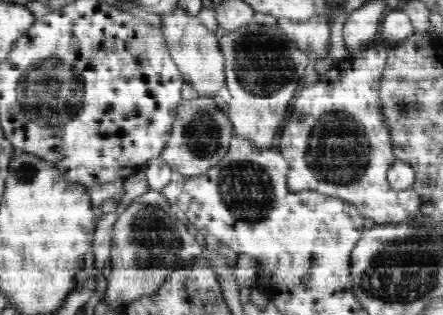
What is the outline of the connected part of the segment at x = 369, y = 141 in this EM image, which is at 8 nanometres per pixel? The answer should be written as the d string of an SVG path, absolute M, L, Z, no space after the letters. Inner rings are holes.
M380 37L367 46L363 58L349 58L335 63L331 69L319 75L315 84L299 91L291 104L291 114L279 134L279 148L288 164L288 187L291 190L321 190L329 196L339 196L351 202L364 218L371 218L376 224L403 223L417 214L422 200L409 187L395 190L387 181L387 172L397 159L393 152L389 128L382 117L379 101L379 81L386 68L389 47ZM304 115L304 120L298 118Z

